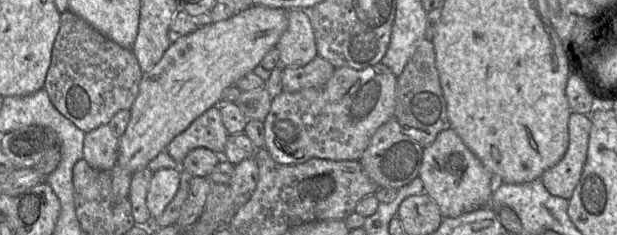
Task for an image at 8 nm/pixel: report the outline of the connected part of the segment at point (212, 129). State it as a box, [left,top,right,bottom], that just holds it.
[166,105,229,163]

